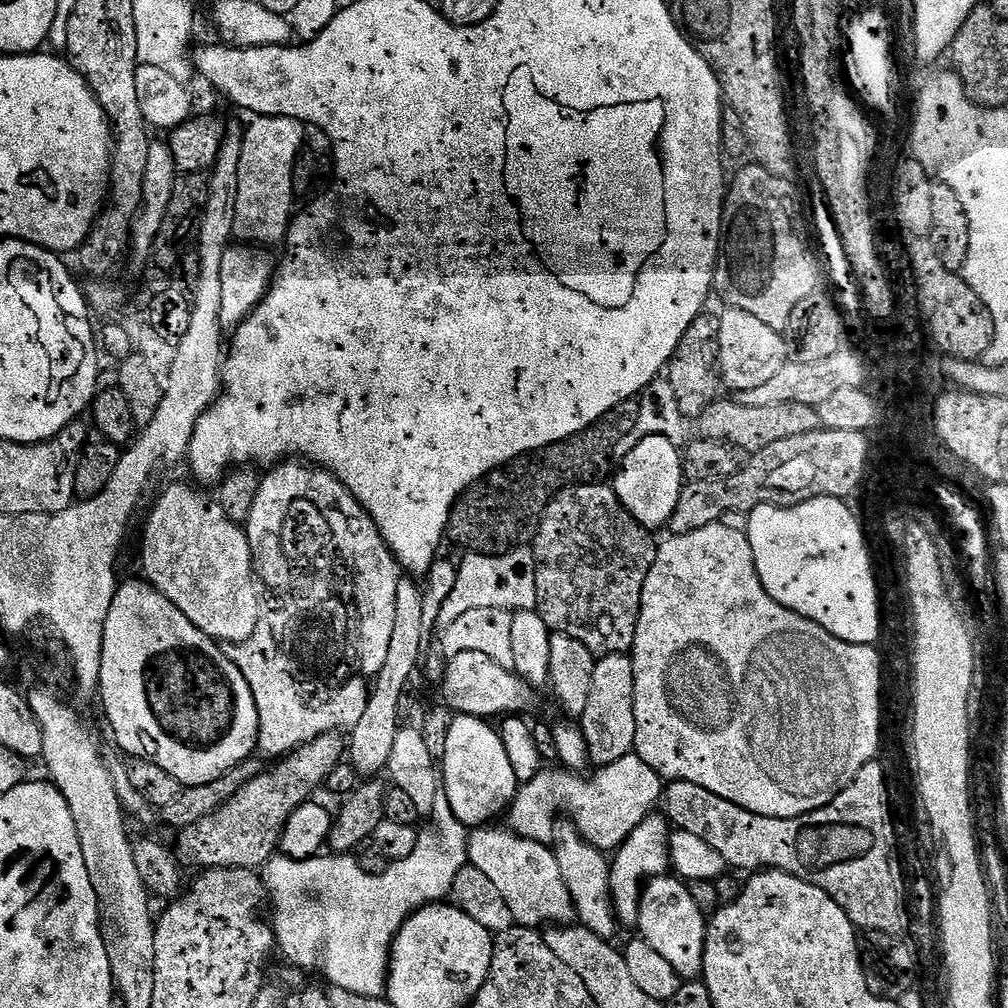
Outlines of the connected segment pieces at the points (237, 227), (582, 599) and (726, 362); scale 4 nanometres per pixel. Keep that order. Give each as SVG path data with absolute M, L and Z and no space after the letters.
M275 114L253 117L250 122L243 133L233 237L243 243L273 246L287 237L292 221L292 204L296 202L292 180L294 160L305 145L308 130L303 121Z
M597 482L594 484L575 484L573 488L564 488L561 490L551 502L544 505L540 523L535 525L534 532L536 532L536 537L530 541L530 547L534 554L534 558L536 559L535 611L539 612L542 622L546 622L549 633L569 636L578 642L582 642L582 646L586 646L586 650L590 650L592 655L597 658L601 656L613 656L619 652L625 654L631 653L634 634L636 633L638 618L640 617L642 586L646 582L646 578L650 574L650 570L656 561L658 540L655 540L655 538L652 537L655 535L653 535L649 529L641 526L641 524L639 524L634 517L626 511L622 506L622 502L617 498L616 491L604 482Z
M725 307L719 313L720 333L720 374L725 385L733 388L736 394L746 390L754 390L754 386L763 386L767 380L782 366L789 363L787 342L783 335L770 326L765 326L754 314L746 314L746 310Z

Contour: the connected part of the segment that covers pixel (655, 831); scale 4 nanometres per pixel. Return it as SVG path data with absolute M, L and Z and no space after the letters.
M651 814L636 827L628 839L620 845L610 864L612 877L610 890L612 891L612 908L616 912L616 919L621 925L635 925L640 913L640 894L642 885L649 878L665 875L670 868L668 842L670 839L670 824L663 815Z

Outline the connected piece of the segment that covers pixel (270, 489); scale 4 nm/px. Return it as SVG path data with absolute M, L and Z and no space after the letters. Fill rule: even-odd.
M281 462L269 467L260 476L260 485L254 494L254 502L250 507L246 521L252 568L260 568L260 580L264 580L264 596L272 600L268 604L268 612L258 610L258 624L250 634L252 644L234 644L227 649L229 658L242 670L250 690L254 694L254 702L258 708L257 749L271 758L283 758L295 748L309 744L327 732L350 730L362 718L368 705L370 678L375 678L382 670L382 662L386 662L386 654L390 650L390 638L394 631L394 598L398 598L398 582L402 579L402 569L388 543L382 538L378 526L370 518L368 511L348 492L348 487L332 472L325 468L313 466L307 462ZM264 520L272 520L272 528L264 529Z

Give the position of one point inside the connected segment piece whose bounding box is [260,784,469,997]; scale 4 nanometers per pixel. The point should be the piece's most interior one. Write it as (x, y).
(327, 908)

